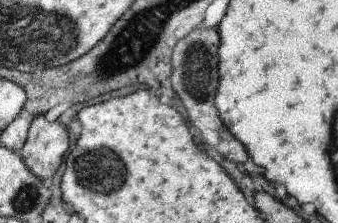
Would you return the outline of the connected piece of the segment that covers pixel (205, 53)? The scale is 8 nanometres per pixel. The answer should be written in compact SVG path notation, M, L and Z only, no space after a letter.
M194 25L184 37L180 37L170 51L170 87L172 91L180 97L190 125L194 125L200 133L204 131L204 141L210 143L210 147L218 153L218 157L226 157L230 163L244 163L246 153L244 147L226 131L226 127L220 121L220 115L216 111L214 99L216 99L216 89L218 89L218 57L216 57L216 47L218 47L218 33L216 27L204 29Z

